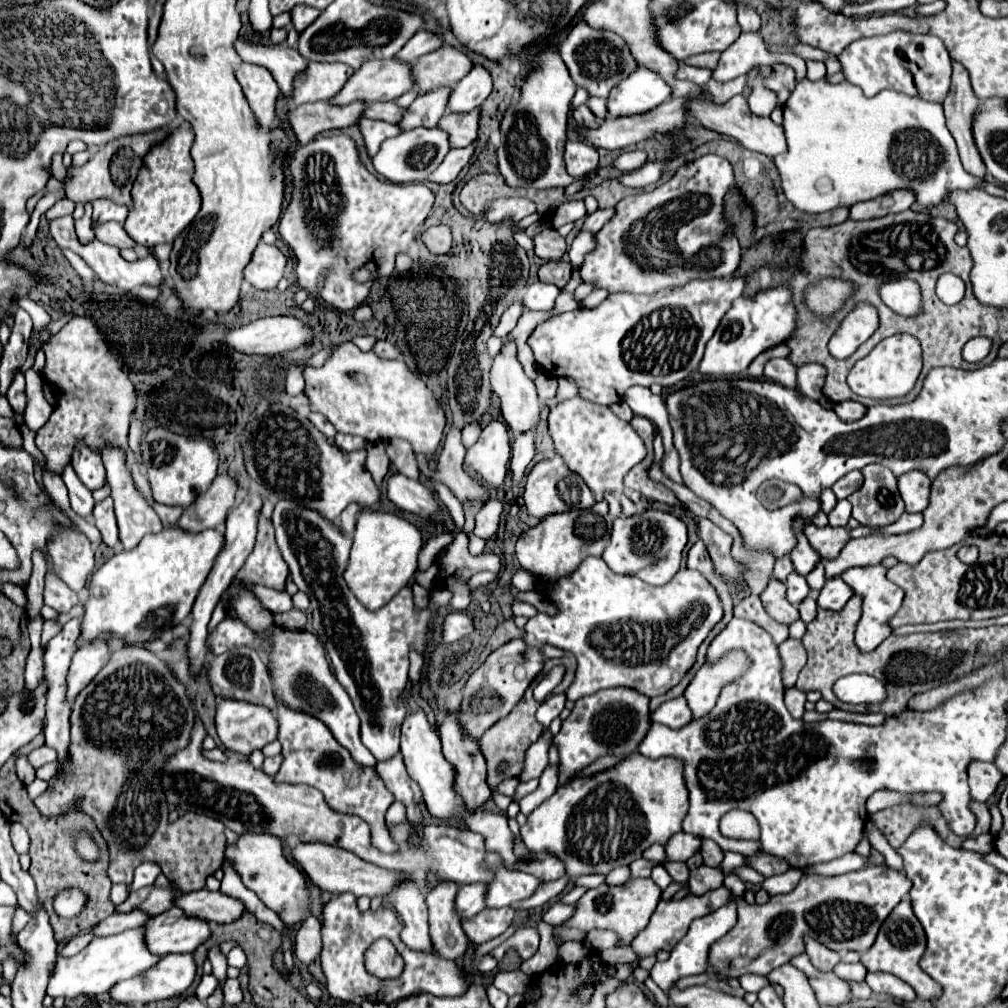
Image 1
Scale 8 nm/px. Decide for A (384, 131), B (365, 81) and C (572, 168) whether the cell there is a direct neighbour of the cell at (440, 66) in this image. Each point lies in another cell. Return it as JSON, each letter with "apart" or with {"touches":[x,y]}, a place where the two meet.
{"A":"apart","B":{"touches":[413,76]},"C":"apart"}

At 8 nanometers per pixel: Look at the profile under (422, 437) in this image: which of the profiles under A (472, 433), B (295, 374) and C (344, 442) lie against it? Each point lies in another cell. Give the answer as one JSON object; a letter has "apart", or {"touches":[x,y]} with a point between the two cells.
{"A":"apart","B":{"touches":[303,378]},"C":{"touches":[353,435]}}

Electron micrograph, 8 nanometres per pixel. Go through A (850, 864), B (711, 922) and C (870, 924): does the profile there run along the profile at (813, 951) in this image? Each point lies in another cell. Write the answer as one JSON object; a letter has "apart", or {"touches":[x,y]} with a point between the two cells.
{"A":"apart","B":"apart","C":{"touches":[820,942]}}

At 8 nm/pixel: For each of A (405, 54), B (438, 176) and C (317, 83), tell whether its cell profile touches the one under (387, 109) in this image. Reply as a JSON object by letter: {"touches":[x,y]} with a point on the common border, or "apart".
{"A":"apart","B":"apart","C":"apart"}

